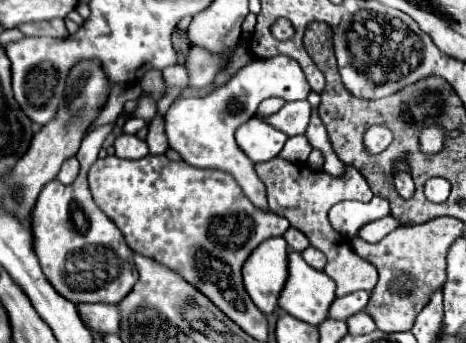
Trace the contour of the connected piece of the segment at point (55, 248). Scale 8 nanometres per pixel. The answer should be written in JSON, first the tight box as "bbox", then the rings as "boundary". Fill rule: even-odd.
{"bbox":[30,124,138,304],"boundary":[[[112,124],[100,126],[86,134],[78,150],[78,162],[80,162],[78,178],[68,186],[64,186],[58,180],[48,182],[34,210],[30,212],[32,246],[34,246],[34,252],[38,254],[42,272],[46,274],[54,290],[66,300],[70,300],[72,304],[82,304],[82,302],[118,304],[138,280],[138,272],[132,262],[132,252],[126,246],[122,232],[116,230],[114,222],[110,222],[110,218],[106,218],[98,206],[94,206],[88,180],[86,180],[88,170],[98,160],[98,152],[102,148],[104,138],[110,134],[110,130],[112,130]],[[74,206],[78,206],[88,220],[88,230],[84,234],[80,234],[72,224],[70,212]]]}

